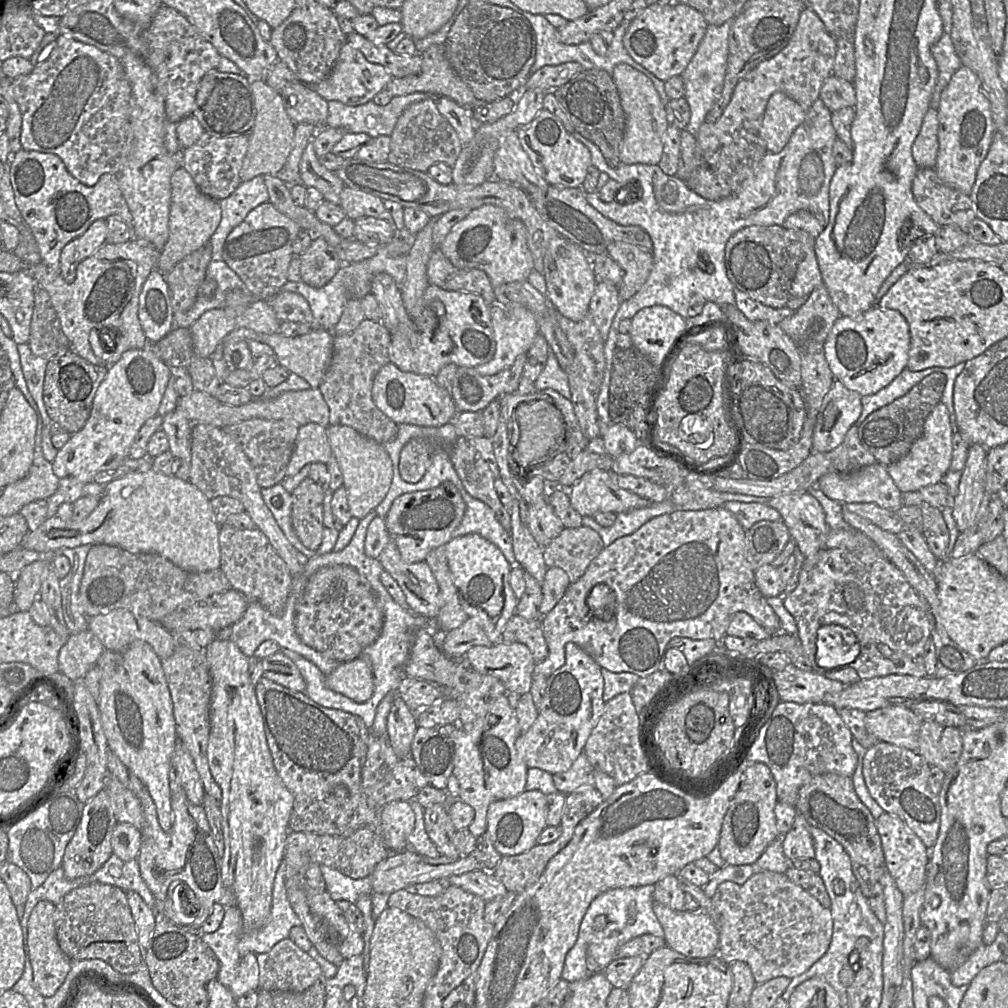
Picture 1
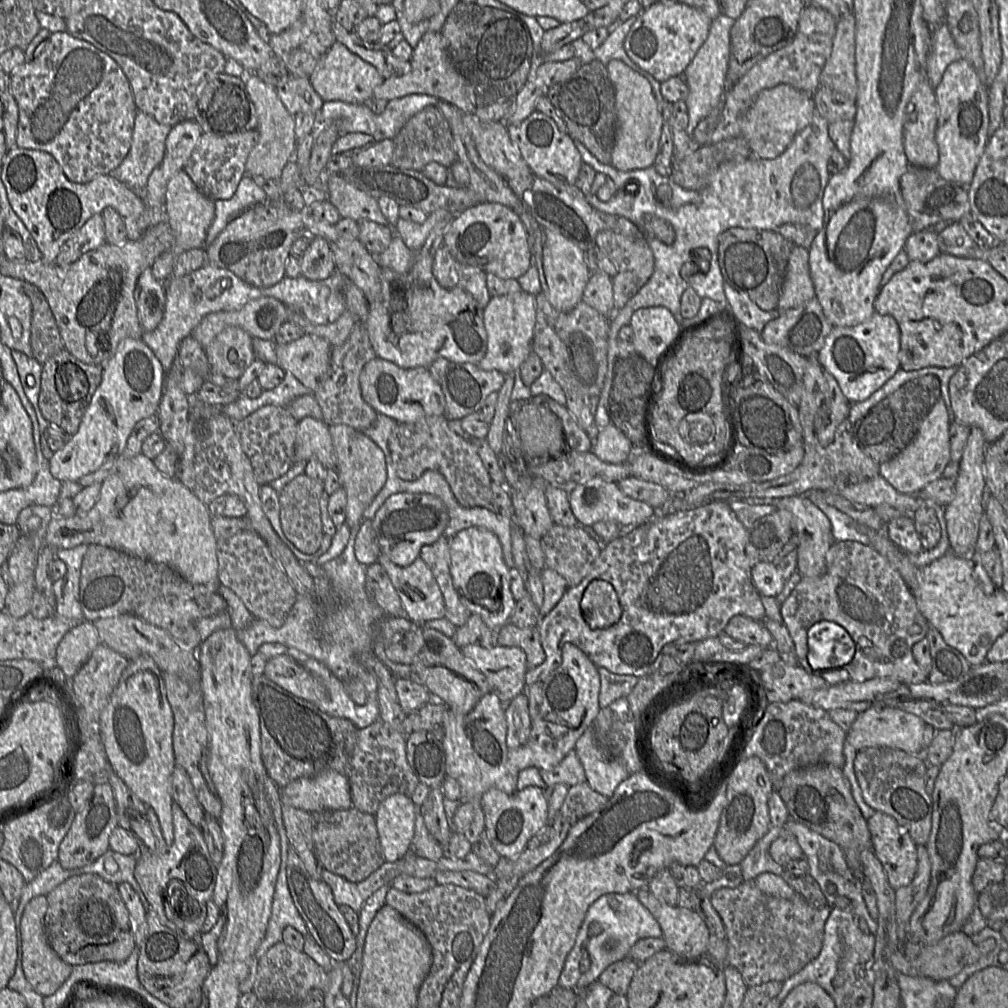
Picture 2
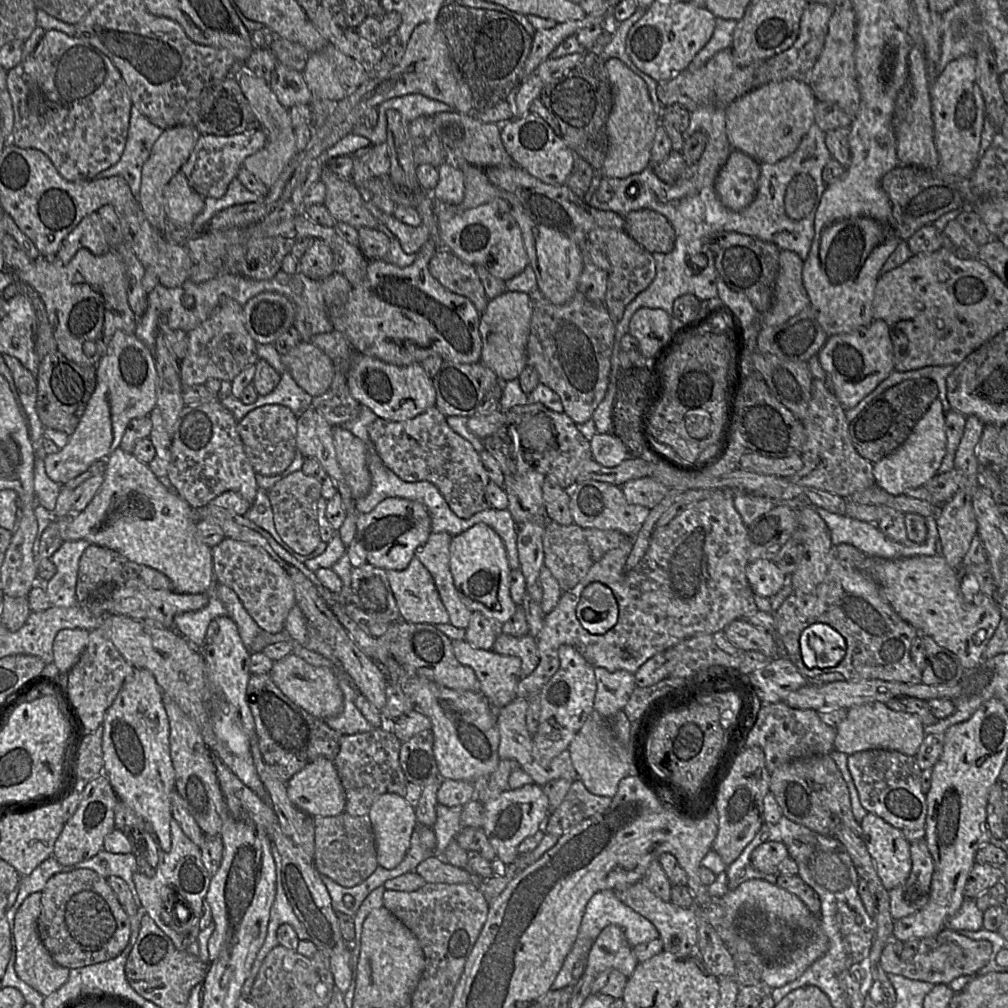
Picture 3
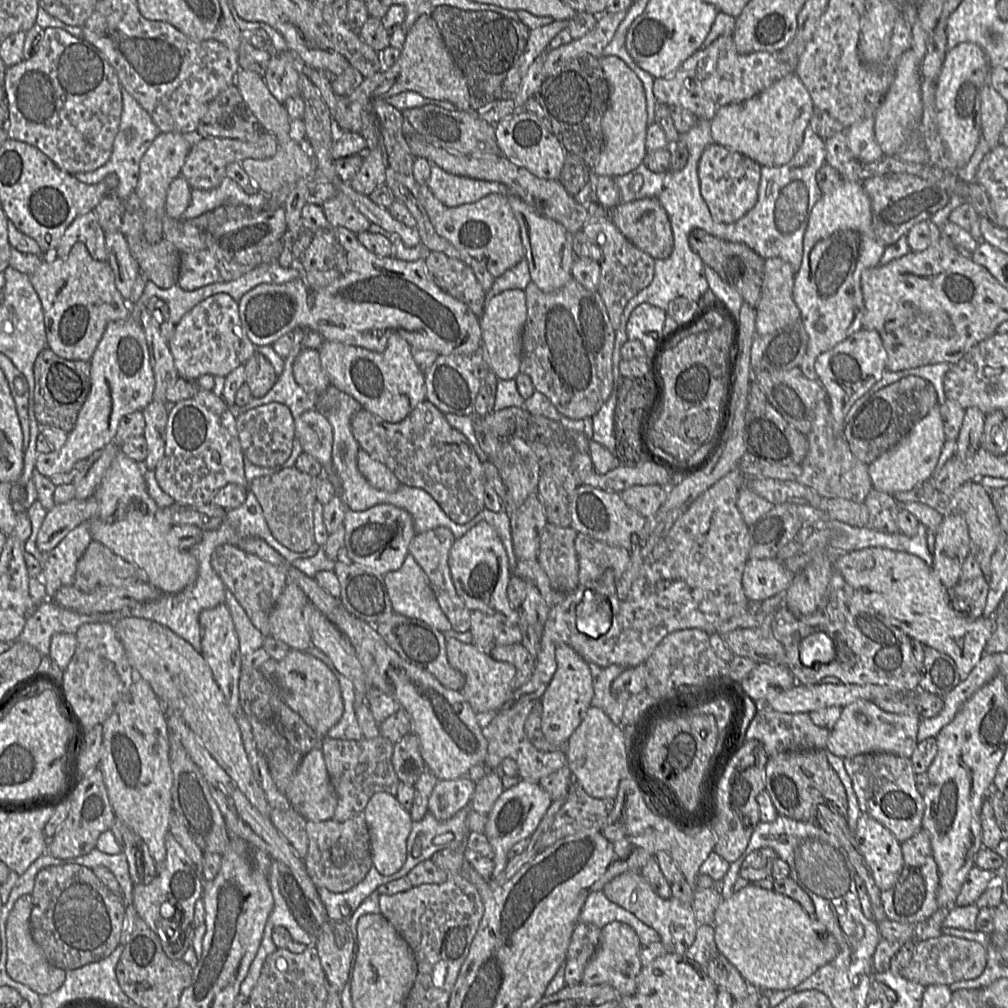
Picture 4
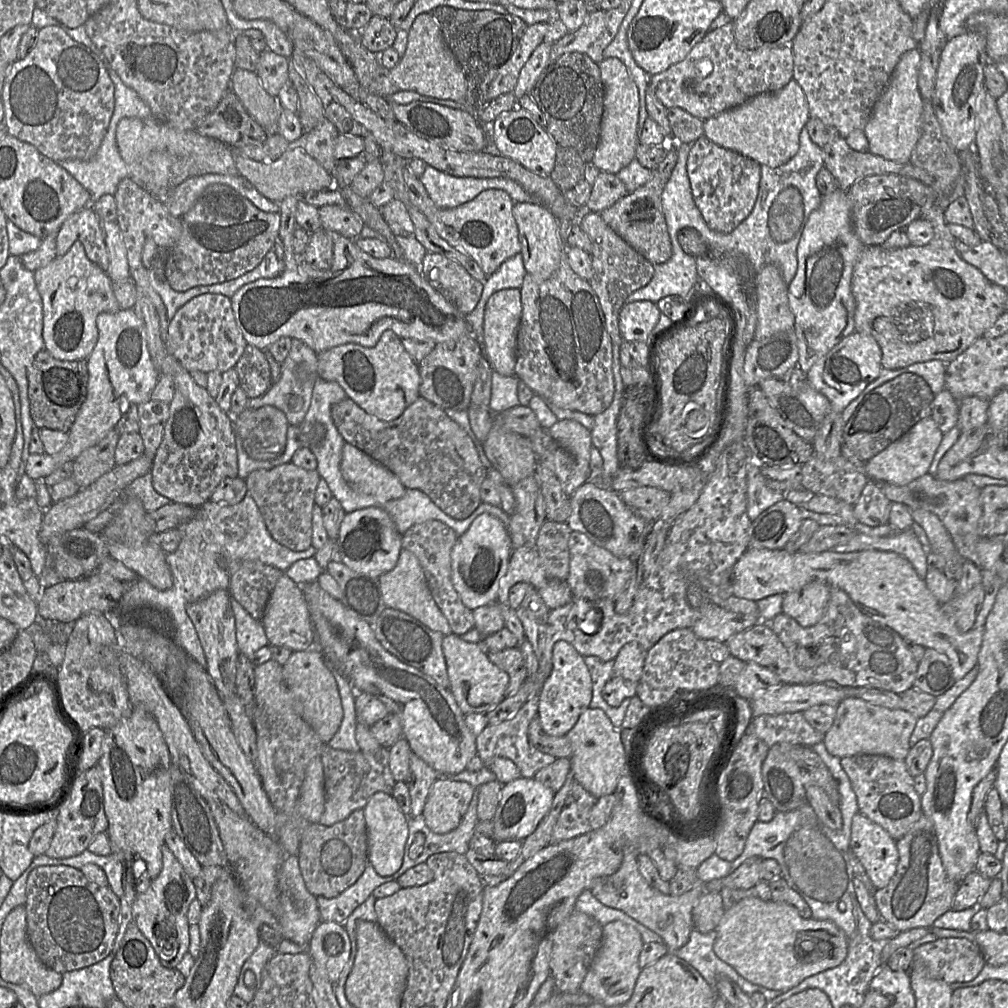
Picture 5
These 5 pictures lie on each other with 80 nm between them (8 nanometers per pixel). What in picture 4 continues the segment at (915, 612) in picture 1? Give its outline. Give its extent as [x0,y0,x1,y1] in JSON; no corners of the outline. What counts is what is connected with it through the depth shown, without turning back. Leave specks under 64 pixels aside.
[772,571,921,693]

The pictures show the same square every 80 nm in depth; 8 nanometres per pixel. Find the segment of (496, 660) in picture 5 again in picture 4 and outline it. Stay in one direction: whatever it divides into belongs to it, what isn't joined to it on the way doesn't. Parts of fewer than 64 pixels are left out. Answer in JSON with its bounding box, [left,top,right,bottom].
[488,643,536,691]

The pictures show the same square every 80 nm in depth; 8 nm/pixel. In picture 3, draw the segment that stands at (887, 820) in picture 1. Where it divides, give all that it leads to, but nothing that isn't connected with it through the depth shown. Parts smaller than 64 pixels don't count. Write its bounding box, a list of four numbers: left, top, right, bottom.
[860,813,912,891]

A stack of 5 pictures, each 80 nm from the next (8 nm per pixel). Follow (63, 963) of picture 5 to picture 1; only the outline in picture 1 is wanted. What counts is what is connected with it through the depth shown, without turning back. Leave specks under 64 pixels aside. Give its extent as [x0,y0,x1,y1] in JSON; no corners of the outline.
[54,883,142,973]

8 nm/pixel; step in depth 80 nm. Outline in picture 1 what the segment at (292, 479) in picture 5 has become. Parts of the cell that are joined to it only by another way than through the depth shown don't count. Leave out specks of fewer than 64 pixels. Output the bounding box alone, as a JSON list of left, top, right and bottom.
[291,477,324,550]

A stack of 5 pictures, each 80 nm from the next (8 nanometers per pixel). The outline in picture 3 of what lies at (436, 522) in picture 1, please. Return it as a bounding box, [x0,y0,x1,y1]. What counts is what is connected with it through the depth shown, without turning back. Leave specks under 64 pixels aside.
[355,497,432,570]

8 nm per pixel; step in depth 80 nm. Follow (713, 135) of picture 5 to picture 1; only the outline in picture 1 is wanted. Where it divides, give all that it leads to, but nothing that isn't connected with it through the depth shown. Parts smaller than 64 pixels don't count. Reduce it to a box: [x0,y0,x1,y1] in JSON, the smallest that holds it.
[758,92,807,154]

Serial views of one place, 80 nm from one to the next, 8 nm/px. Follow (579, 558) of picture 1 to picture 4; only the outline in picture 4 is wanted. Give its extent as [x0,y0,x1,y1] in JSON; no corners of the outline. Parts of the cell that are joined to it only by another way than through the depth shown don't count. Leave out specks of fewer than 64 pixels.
[537,522,579,593]

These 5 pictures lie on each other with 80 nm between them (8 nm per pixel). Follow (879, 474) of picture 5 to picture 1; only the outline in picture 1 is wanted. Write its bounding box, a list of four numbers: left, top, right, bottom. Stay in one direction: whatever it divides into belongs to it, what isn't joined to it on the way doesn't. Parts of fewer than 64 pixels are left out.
[886,402,953,492]

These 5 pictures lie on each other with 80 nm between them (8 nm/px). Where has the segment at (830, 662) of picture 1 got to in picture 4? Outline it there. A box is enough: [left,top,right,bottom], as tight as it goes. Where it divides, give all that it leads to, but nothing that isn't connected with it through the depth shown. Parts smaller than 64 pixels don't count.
[799,632,835,667]

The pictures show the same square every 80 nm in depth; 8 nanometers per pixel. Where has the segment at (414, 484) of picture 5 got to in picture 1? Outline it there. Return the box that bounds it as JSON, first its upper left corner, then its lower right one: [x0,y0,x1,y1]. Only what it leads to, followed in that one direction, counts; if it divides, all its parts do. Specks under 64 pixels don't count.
[398,437,511,534]

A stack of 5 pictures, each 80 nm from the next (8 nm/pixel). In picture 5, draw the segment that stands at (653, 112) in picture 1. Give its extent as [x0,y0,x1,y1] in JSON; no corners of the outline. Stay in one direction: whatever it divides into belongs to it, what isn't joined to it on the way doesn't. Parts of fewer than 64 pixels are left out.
[593,58,639,174]

